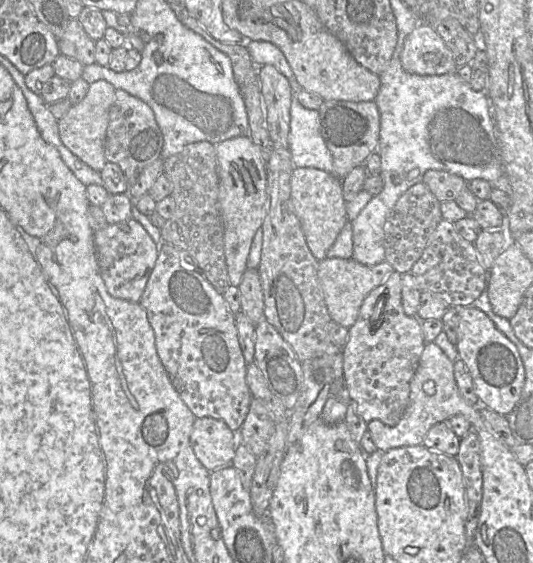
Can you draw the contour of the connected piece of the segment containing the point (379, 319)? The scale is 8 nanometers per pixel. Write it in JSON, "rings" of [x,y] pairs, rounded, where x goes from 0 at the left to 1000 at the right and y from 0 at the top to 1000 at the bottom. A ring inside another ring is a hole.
{"rings":[[[739,480],[685,528],[642,618],[653,712],[687,751],[705,744],[726,757],[741,757],[749,750],[765,719],[769,677],[799,611],[792,570],[758,556],[752,490]]]}

